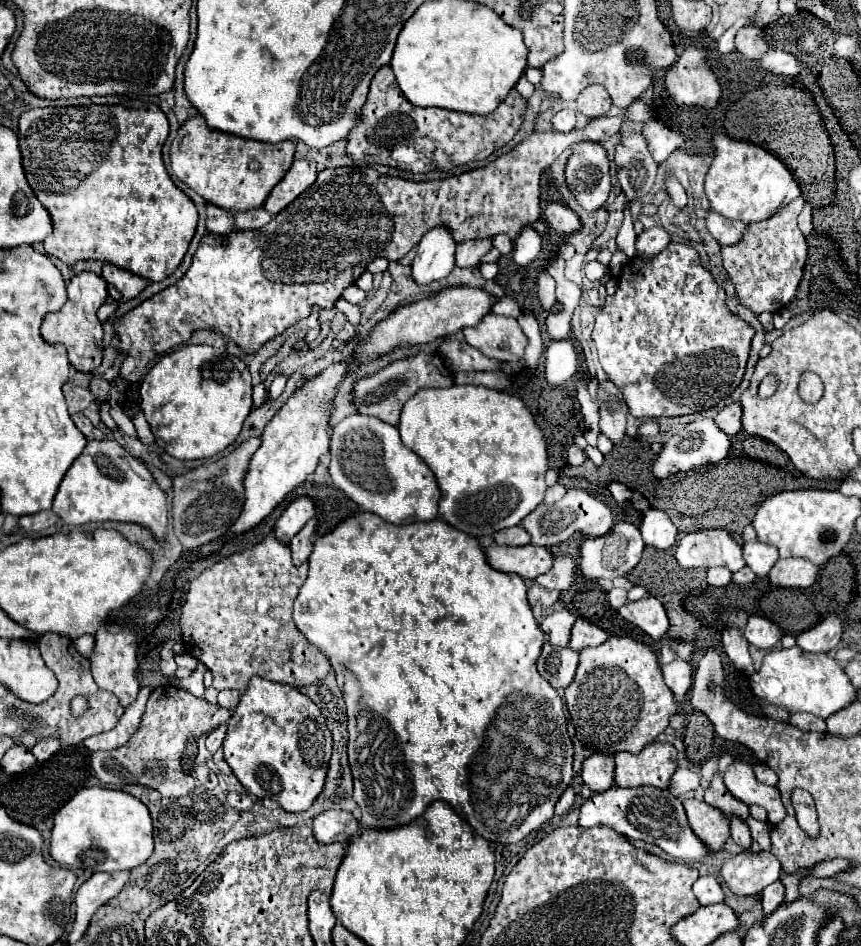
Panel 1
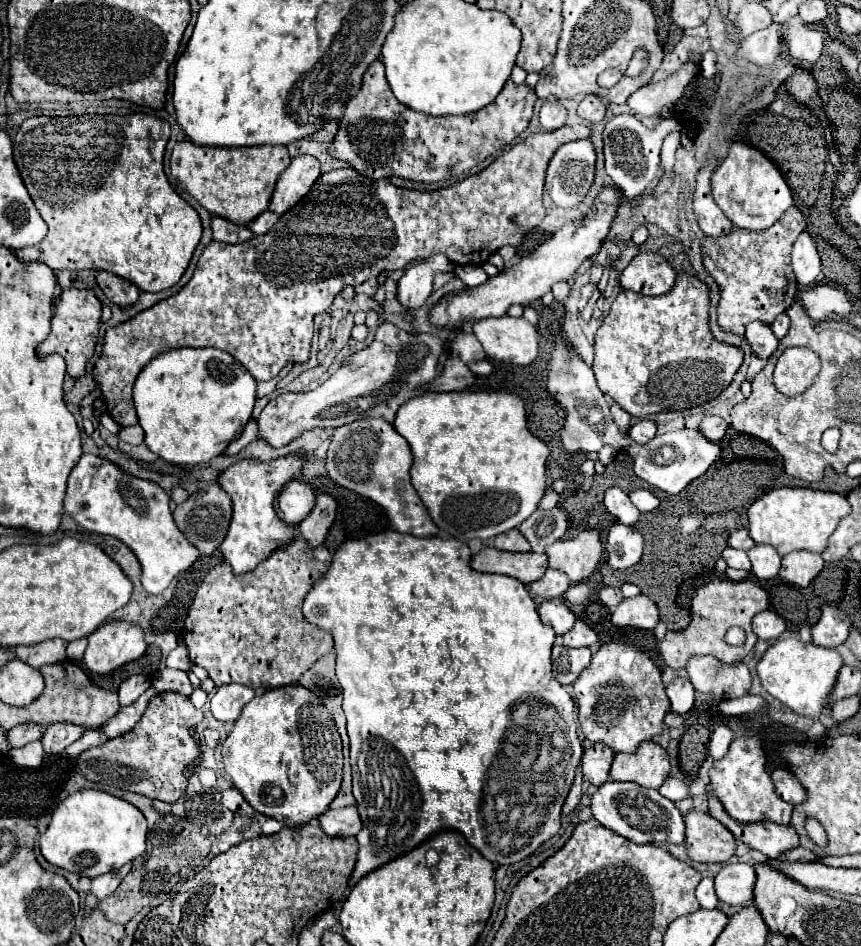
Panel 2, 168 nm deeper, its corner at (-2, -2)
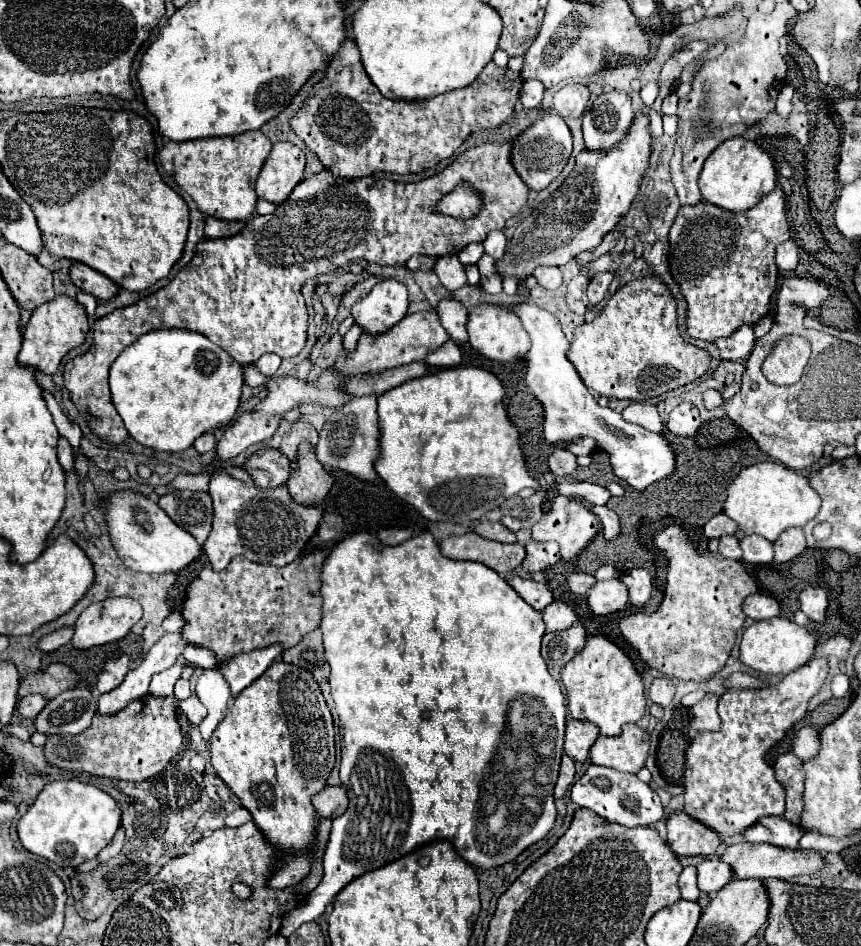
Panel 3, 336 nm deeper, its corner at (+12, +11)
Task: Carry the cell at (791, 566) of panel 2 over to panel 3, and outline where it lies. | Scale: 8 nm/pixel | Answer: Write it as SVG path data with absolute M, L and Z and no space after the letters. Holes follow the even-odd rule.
M788 528L774 542L774 552L776 552L774 560L776 562L788 562L794 556L798 556L804 548L806 548L806 542L804 542L802 528Z

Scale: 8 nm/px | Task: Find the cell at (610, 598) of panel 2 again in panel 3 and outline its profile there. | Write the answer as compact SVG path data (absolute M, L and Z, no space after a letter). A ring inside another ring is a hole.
M572 572L568 576L568 588L576 594L582 594L582 596L586 596L586 592L594 586L594 582L596 582L596 578L586 572Z

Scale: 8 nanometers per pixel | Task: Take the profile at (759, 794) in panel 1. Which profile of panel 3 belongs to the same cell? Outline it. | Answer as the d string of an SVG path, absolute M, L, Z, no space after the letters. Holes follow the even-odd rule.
M814 658L766 690L724 692L718 702L722 726L716 732L698 732L686 750L684 812L724 838L742 834L764 816L784 816L786 792L764 756L806 716L808 702L826 676L828 662Z

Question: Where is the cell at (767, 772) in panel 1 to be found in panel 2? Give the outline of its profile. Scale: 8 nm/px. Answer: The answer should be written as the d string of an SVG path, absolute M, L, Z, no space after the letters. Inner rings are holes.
M776 769L772 773L772 783L776 789L776 795L780 799L784 799L786 803L800 803L804 801L806 793L802 789L802 785L796 781L796 777L792 777L786 769Z

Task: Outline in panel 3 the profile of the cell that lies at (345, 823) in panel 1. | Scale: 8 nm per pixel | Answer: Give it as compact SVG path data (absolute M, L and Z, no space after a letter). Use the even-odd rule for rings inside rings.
M326 786L322 788L314 798L312 804L322 818L338 818L342 812L346 812L348 796L344 786Z

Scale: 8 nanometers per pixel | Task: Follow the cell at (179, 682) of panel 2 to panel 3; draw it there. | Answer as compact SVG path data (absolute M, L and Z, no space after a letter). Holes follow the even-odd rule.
M176 662L172 668L154 674L152 680L150 680L148 694L150 696L172 696L172 690L174 690L176 682L180 679L182 667L181 664Z

